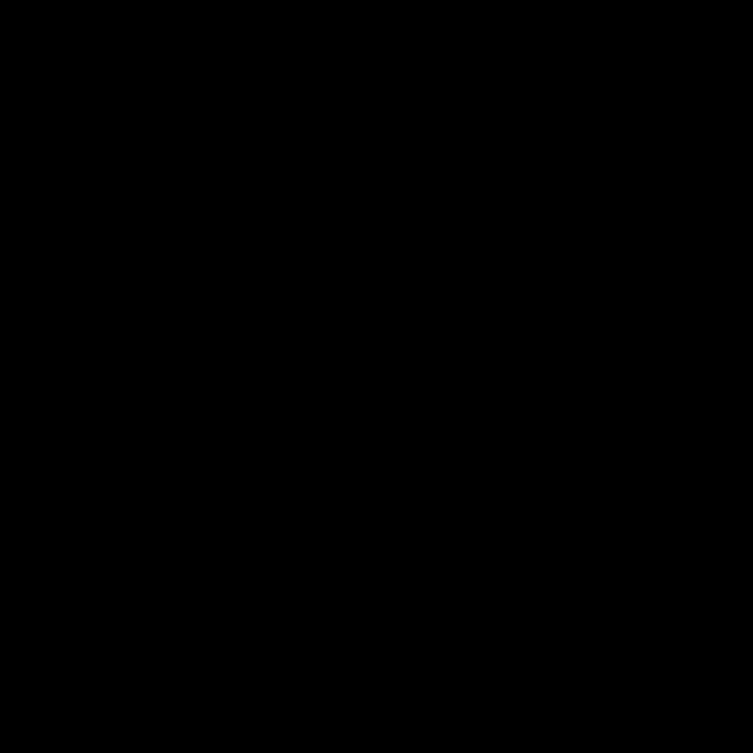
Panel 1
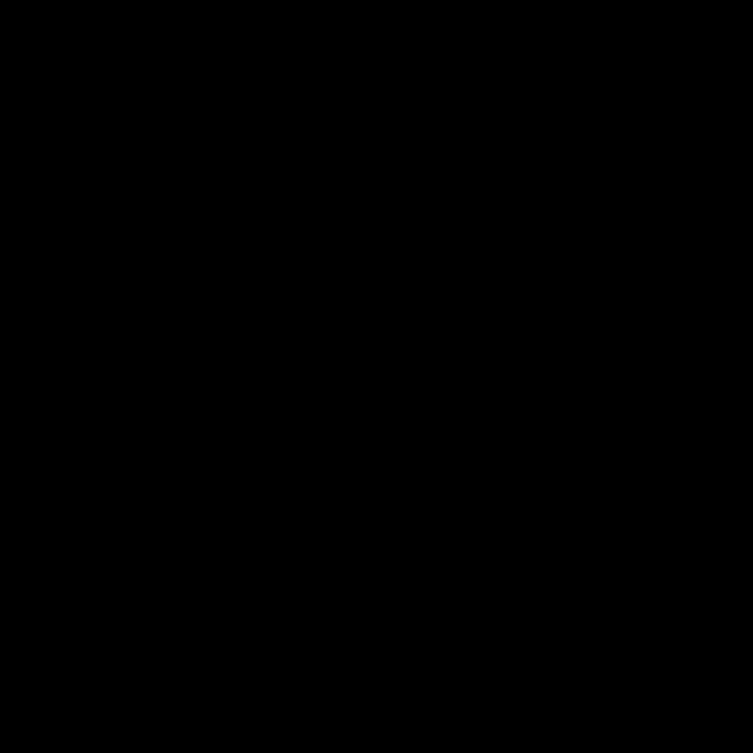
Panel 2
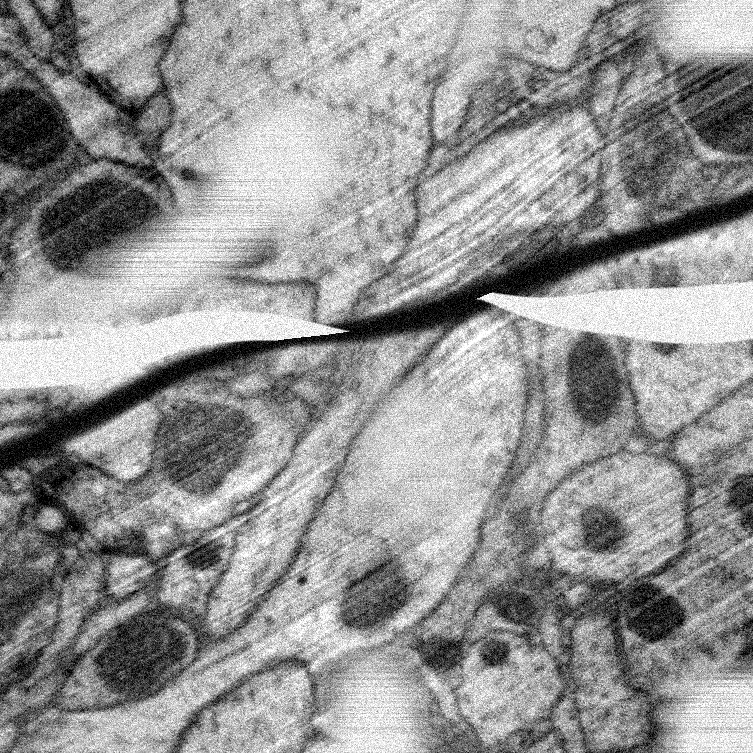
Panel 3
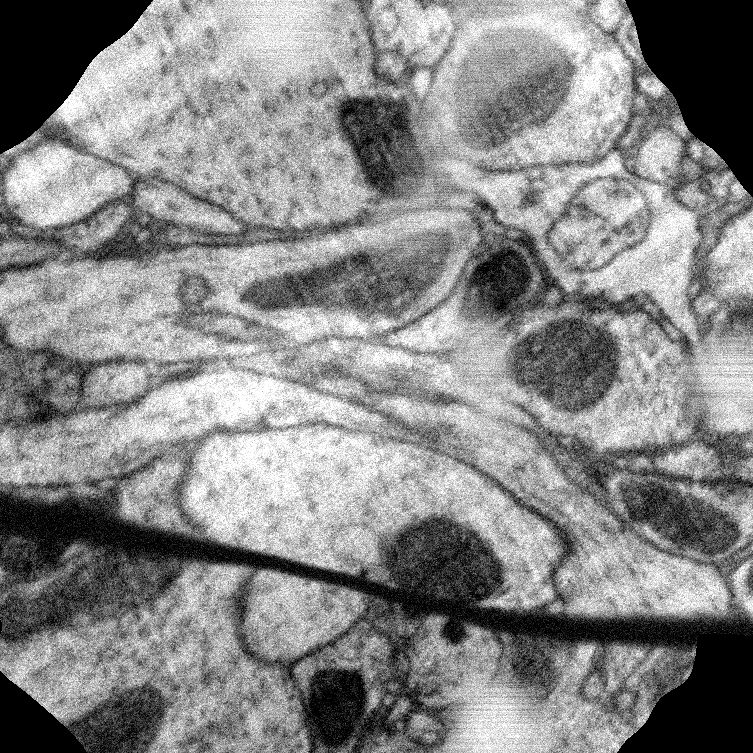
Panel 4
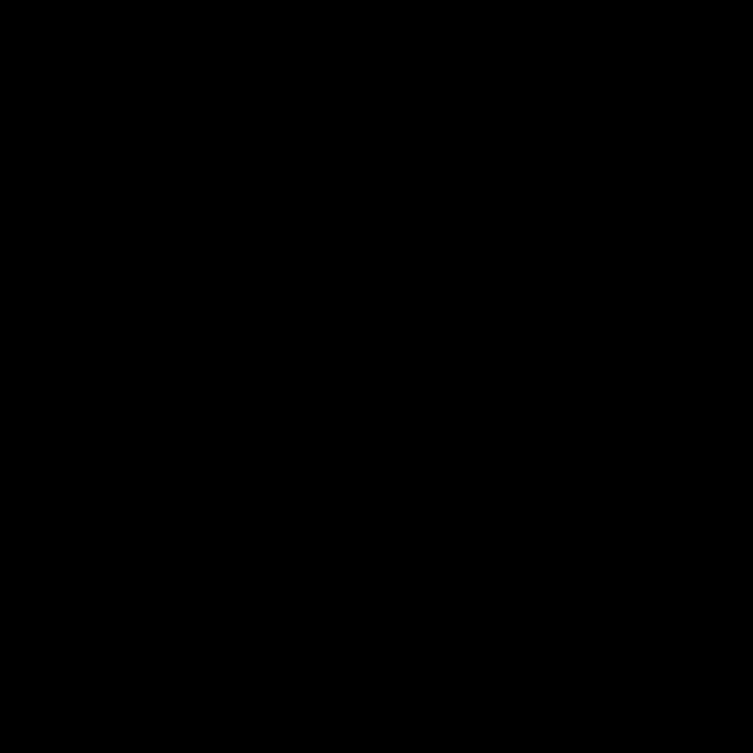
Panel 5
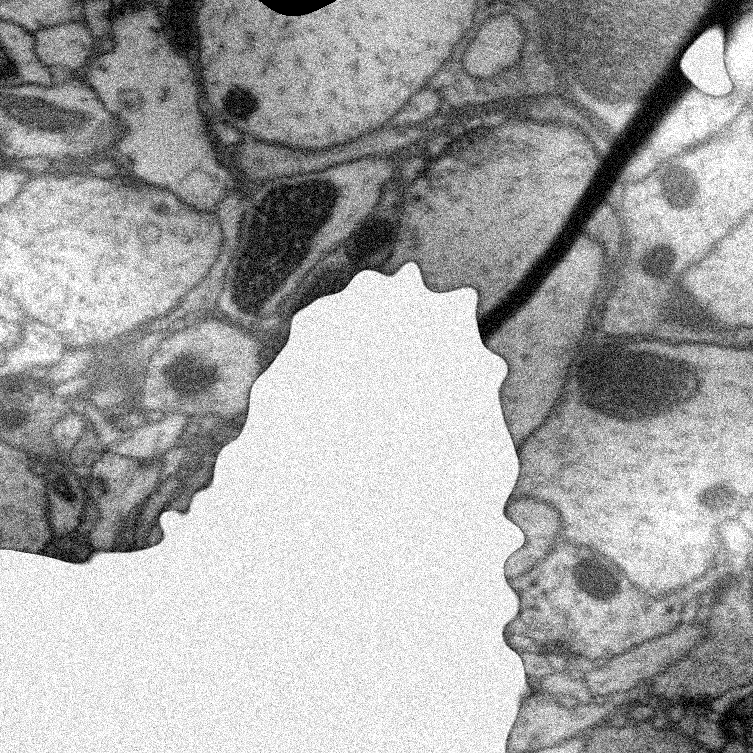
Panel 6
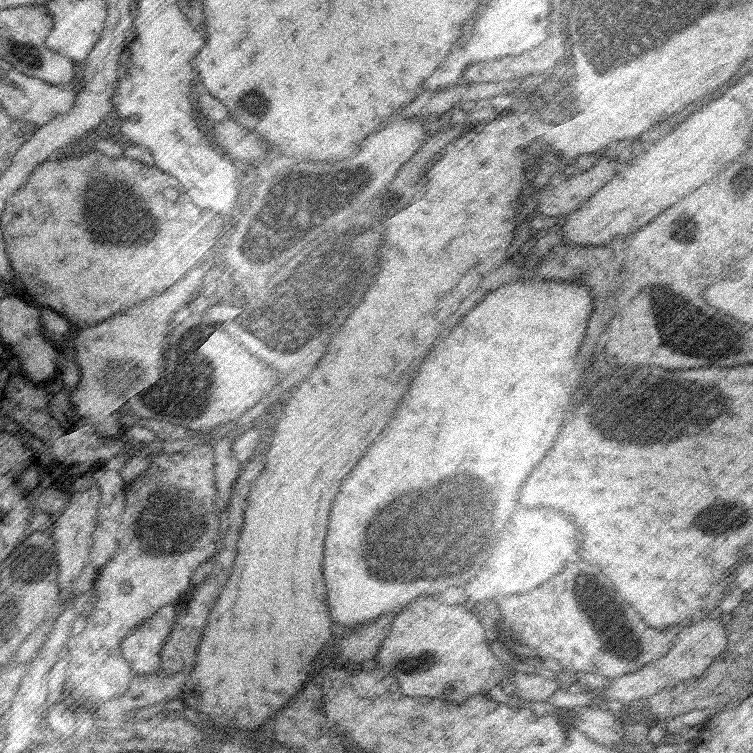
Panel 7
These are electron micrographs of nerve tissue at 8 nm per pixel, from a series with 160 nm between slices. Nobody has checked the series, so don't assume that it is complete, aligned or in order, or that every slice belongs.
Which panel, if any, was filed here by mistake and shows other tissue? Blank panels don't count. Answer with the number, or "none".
none

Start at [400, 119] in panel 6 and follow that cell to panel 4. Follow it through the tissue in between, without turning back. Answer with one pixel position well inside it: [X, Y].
[51, 183]

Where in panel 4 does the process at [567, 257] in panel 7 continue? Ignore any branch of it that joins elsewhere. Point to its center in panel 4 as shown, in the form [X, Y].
[148, 499]

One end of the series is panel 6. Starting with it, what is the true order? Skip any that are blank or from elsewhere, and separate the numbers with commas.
6, 7, 4, 3

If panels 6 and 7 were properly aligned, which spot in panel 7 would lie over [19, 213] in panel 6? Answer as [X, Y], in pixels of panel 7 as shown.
[32, 198]

